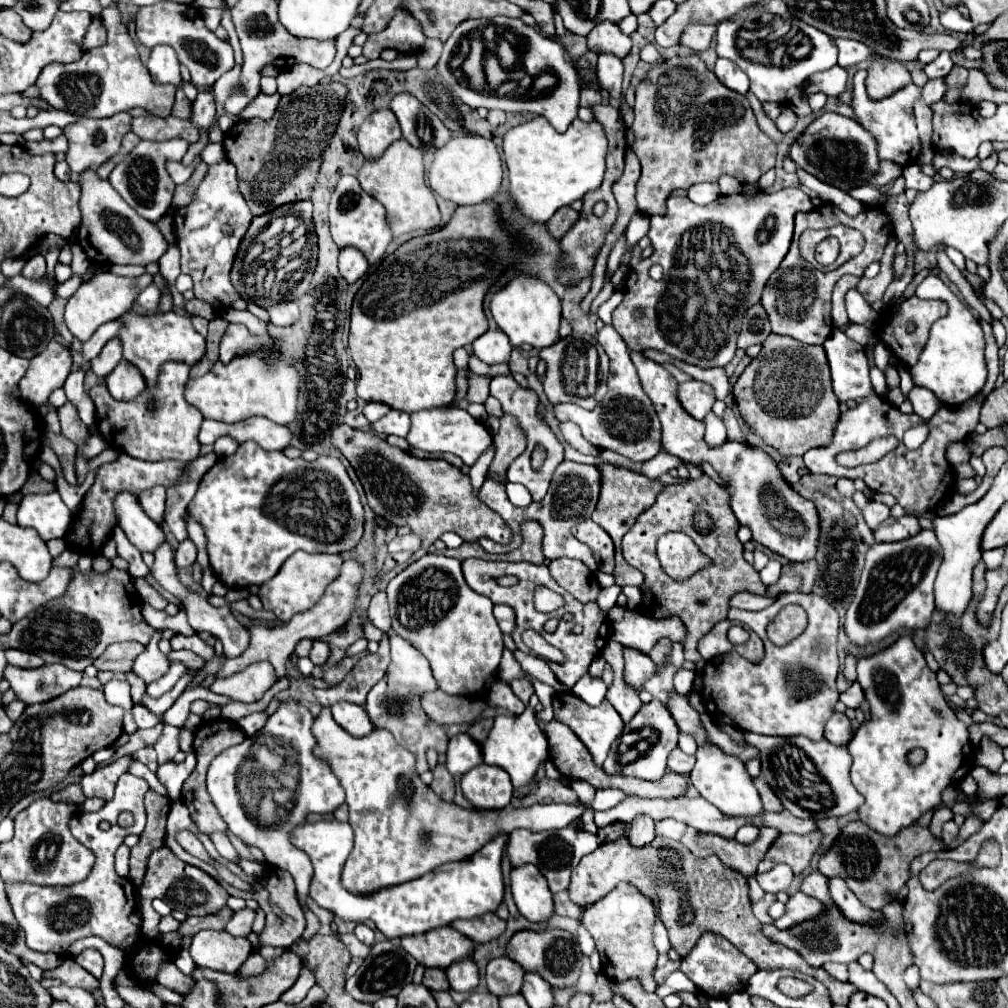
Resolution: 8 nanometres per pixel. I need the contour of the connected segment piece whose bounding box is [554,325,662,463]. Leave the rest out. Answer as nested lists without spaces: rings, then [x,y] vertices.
[[[604,325],[598,333],[598,343],[604,347],[604,351],[610,357],[610,375],[608,375],[608,393],[604,399],[592,409],[586,411],[572,403],[560,403],[554,407],[556,417],[560,421],[572,421],[582,429],[582,435],[586,441],[590,441],[598,449],[610,449],[630,461],[650,461],[658,455],[662,443],[660,443],[660,421],[654,411],[654,405],[650,403],[648,395],[642,391],[636,367],[630,359],[628,347],[622,343],[622,337],[616,333],[612,325]]]

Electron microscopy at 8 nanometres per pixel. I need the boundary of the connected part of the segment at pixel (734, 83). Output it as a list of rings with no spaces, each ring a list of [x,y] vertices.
[[[718,59],[716,67],[714,67],[716,77],[730,87],[732,91],[738,91],[742,95],[748,93],[750,87],[750,79],[744,75],[744,71],[740,71],[740,67],[736,67],[736,63],[732,63],[730,59]]]

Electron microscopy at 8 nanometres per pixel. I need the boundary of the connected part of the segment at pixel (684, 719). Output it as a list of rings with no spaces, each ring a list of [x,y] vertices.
[[[692,689],[686,695],[680,695],[678,691],[672,691],[668,695],[668,709],[670,709],[672,717],[676,719],[680,731],[692,733],[696,737],[698,745],[700,745],[700,743],[708,741],[708,737],[706,737],[706,731],[704,731],[704,727],[698,719],[698,711],[688,703],[688,695],[692,695],[692,693],[696,693],[696,689]]]

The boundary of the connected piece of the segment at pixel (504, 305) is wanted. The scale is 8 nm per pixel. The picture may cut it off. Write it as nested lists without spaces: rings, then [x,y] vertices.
[[[522,273],[516,275],[502,291],[496,291],[490,299],[490,311],[498,327],[510,337],[510,343],[514,347],[520,347],[522,343],[528,343],[536,349],[550,347],[558,341],[558,327],[560,327],[560,299],[552,291],[550,285],[546,285],[540,277]]]

